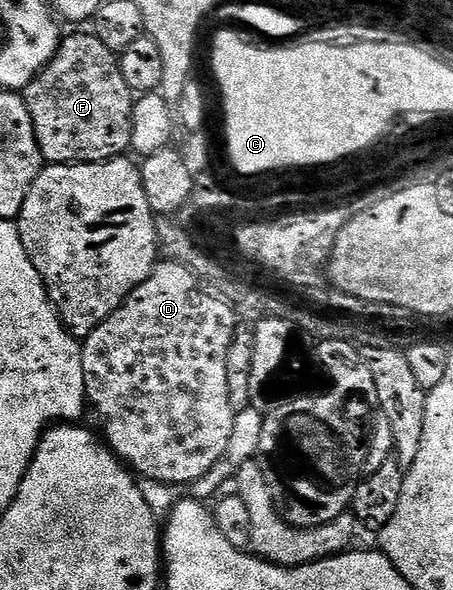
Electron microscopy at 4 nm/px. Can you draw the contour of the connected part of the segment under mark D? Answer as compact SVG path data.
M161 260L138 288L129 293L127 299L116 308L113 313L90 335L83 338L80 350L82 351L82 375L86 375L87 404L96 408L100 421L104 424L103 440L109 449L124 462L133 474L141 478L149 477L152 481L161 481L164 485L192 485L200 481L220 460L236 433L238 415L230 407L230 394L226 387L226 351L230 351L230 343L235 337L238 328L238 318L232 306L223 296L215 297L212 293L200 289L196 282L197 274L187 265L178 261Z

